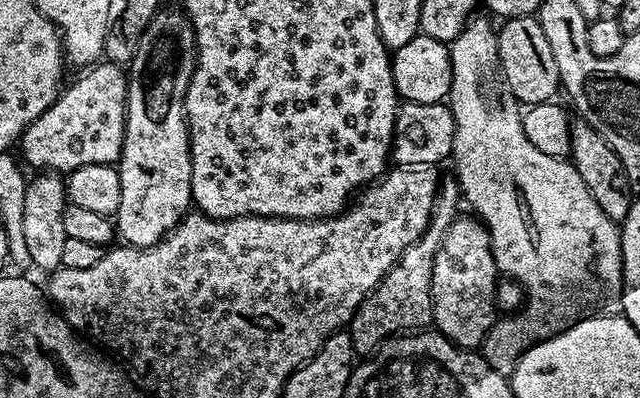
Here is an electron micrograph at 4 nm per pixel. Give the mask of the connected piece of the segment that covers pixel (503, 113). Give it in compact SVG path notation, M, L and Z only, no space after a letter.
M474 17L449 46L453 79L447 105L457 121L451 162L457 165L455 177L464 201L473 205L472 213L484 222L489 231L498 271L504 277L506 274L514 278L529 297L521 314L505 318L502 322L501 319L494 321L483 343L485 363L495 372L509 376L521 359L521 354L534 342L560 334L566 326L586 316L613 312L620 307L623 289L621 232L618 223L609 219L603 213L603 208L595 204L591 192L587 192L587 184L583 184L572 161L539 152L539 148L527 140L527 132L523 132L522 111L516 105L504 106L501 102L492 102L485 95L481 77L488 72L489 62L497 62L497 30L488 22L490 19L485 18Z

